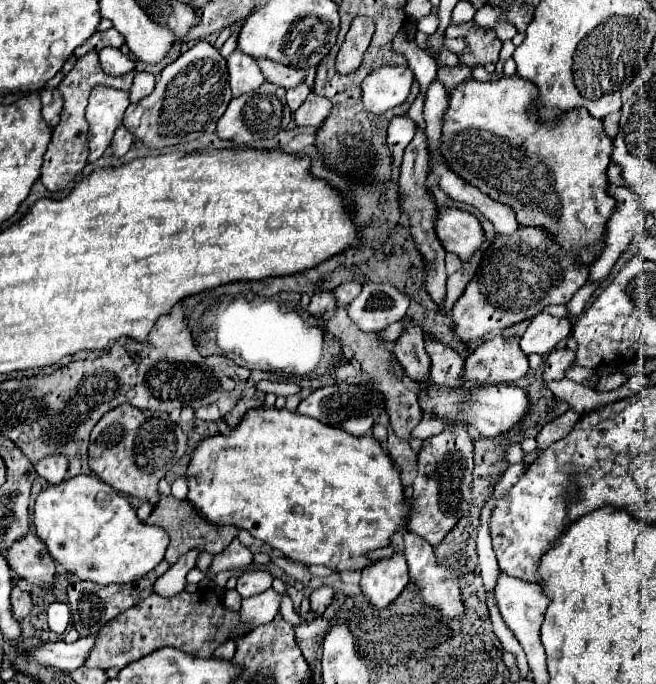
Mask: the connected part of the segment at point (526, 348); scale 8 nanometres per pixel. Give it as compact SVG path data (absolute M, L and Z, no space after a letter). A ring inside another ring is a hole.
M537 314L521 336L521 350L525 356L529 354L549 354L561 340L571 334L571 322L567 318L553 318L549 314Z

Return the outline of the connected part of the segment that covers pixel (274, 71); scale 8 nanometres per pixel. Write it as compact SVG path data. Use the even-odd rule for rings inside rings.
M261 58L259 66L261 66L261 72L265 74L265 78L271 84L277 84L277 86L283 86L283 88L295 88L305 80L305 70L297 70L297 68L291 68L291 66L281 66L273 60Z

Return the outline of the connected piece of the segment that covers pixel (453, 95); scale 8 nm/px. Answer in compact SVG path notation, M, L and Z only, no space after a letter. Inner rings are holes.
M503 78L495 82L467 80L449 92L449 108L445 112L441 154L449 166L483 194L515 210L521 226L539 226L567 252L575 254L579 264L593 264L603 248L607 222L617 208L617 200L609 196L607 166L611 162L613 140L607 136L603 122L593 118L585 108L573 108L557 118L551 126L537 118L537 86L519 78Z

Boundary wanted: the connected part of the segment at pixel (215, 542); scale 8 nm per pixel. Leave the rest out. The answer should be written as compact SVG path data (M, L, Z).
M161 494L159 496L159 502L155 504L151 516L145 520L147 524L157 524L161 528L167 530L171 542L169 542L169 548L167 548L167 556L165 560L169 564L175 564L177 558L181 554L185 554L187 550L191 548L201 548L201 550L207 550L207 552L213 552L213 554L219 554L221 550L225 550L231 540L237 536L237 528L235 526L217 526L213 522L209 522L207 518L203 518L197 508L189 502L189 500L177 500L175 496L165 496Z

